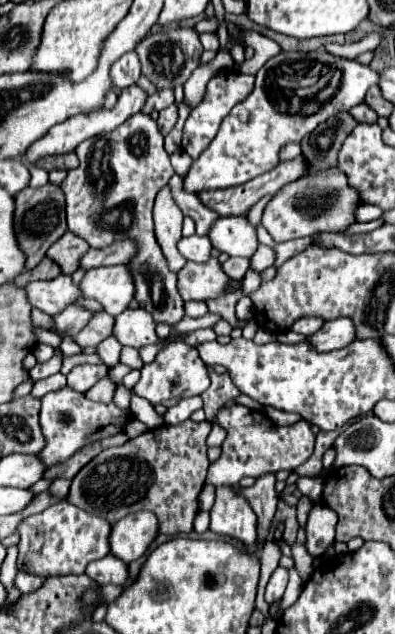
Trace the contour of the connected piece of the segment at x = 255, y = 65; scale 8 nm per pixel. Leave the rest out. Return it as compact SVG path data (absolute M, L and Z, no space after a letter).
M244 31L240 35L240 41L244 43L244 47L252 47L254 49L254 57L240 65L242 73L252 73L254 75L270 57L274 57L274 55L278 55L282 51L278 43L274 43L272 39L264 37L264 35L256 33L256 31Z

